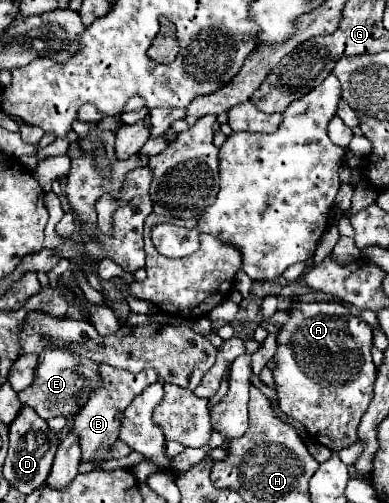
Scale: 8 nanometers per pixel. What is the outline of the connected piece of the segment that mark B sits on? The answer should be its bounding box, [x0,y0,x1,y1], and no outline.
[73,365,157,463]

